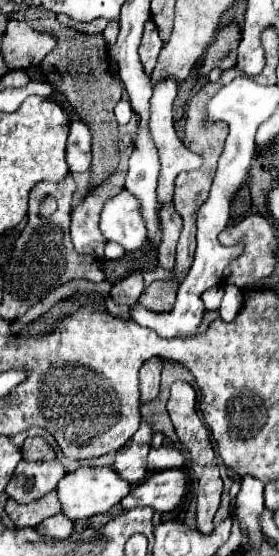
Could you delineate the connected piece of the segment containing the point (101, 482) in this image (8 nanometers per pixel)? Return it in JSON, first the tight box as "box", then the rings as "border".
{"box":[57,467,131,521],"border":[[[79,467],[71,473],[65,473],[65,477],[57,485],[63,513],[73,521],[87,519],[99,513],[107,513],[129,491],[131,491],[131,483],[127,483],[113,467]]]}

